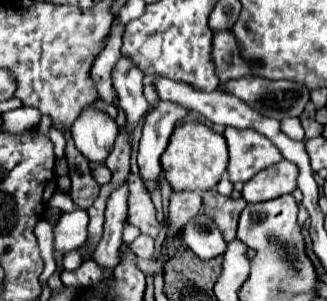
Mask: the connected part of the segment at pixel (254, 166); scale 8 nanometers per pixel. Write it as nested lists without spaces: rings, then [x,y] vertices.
[[[227,126],[223,132],[229,146],[229,166],[227,174],[231,182],[247,182],[259,170],[279,162],[283,156],[279,148],[263,134],[253,128],[233,128]]]

